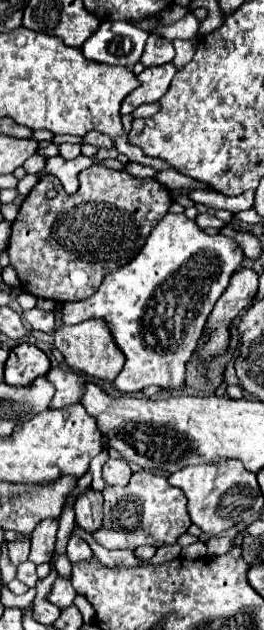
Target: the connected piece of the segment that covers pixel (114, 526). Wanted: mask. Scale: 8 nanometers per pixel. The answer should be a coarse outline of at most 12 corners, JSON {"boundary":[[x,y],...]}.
{"boundary":[[165,476],[105,486],[107,550],[175,544],[187,498]]}

